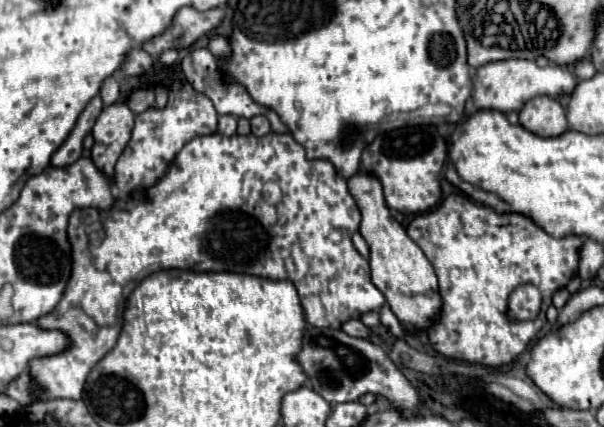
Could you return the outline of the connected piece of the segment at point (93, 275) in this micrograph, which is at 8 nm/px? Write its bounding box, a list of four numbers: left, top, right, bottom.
[30,133,386,399]

